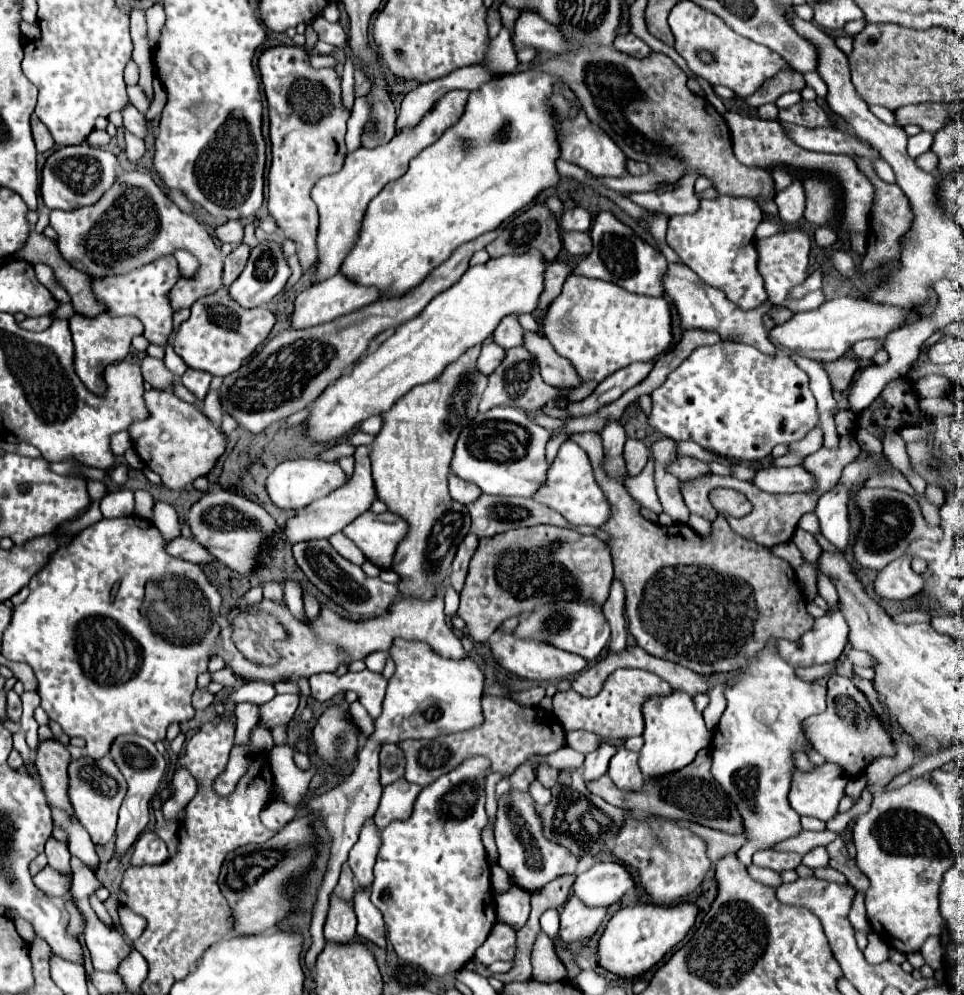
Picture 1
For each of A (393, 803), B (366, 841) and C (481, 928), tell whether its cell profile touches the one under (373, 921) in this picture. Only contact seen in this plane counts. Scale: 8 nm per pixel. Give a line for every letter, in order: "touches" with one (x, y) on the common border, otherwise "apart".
A: apart
B: touches (362, 889)
C: touches (381, 914)

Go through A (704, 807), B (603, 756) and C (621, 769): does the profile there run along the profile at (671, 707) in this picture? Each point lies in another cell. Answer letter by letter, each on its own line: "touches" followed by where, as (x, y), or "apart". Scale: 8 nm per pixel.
A: touches (681, 768)
B: apart
C: touches (640, 769)

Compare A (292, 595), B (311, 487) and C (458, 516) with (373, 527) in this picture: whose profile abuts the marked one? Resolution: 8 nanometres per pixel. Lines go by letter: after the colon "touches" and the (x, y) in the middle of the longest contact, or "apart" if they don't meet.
A: apart
B: apart
C: touches (404, 537)

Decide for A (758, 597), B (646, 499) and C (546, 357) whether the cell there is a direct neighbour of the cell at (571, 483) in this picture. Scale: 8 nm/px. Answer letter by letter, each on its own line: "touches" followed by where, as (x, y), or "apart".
A: touches (606, 500)
B: apart
C: apart

